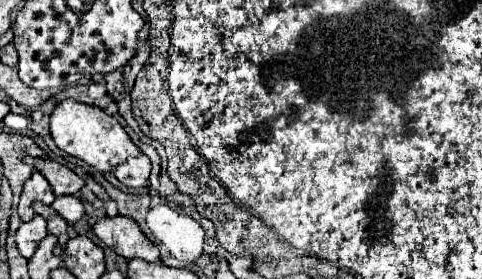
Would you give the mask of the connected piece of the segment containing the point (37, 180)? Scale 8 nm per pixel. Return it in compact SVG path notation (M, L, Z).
M33 173L31 179L23 185L23 193L21 193L21 199L19 199L21 221L31 221L35 217L33 207L31 207L33 201L41 201L45 205L51 205L55 201L55 193L41 173Z

